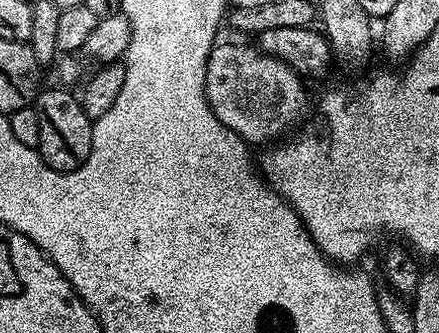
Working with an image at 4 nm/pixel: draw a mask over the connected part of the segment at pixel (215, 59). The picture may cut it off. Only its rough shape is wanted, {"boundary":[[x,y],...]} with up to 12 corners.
{"boundary":[[219,42],[205,94],[251,146],[306,114],[304,77],[258,46]]}

